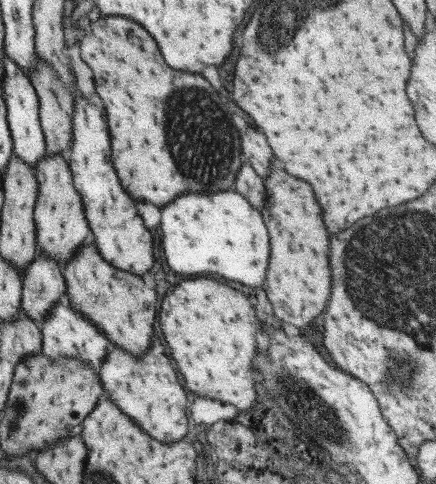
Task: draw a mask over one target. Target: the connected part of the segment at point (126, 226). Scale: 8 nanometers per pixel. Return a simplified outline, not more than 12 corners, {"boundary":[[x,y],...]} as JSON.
{"boundary":[[76,99],[67,152],[99,254],[144,275],[150,230],[110,157],[102,111]]}

